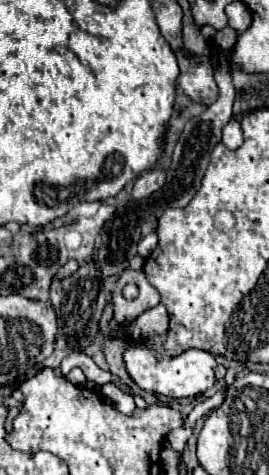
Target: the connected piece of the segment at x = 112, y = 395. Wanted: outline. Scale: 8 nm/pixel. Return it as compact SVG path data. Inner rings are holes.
M105 384L105 386L101 388L101 392L103 392L103 396L105 396L119 412L125 412L125 414L133 414L133 412L135 412L135 402L133 402L133 398L131 398L127 392L119 390L115 384Z

